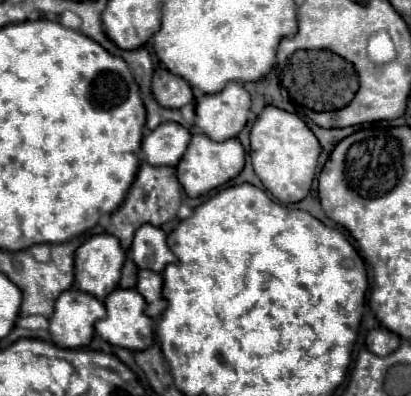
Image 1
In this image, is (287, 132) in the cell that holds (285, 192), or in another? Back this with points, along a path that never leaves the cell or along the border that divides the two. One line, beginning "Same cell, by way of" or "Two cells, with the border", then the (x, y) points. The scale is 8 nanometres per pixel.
Same cell, by way of (282, 192), (284, 161)

